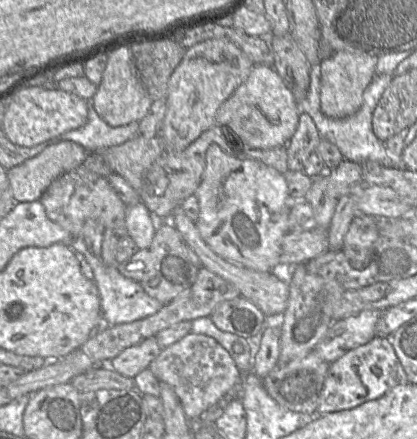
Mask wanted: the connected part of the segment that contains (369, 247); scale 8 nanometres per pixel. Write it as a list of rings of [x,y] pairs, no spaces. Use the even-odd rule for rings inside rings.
[[[357,213],[344,236],[342,250],[356,269],[363,269],[370,262],[375,243],[380,236],[377,219]]]

